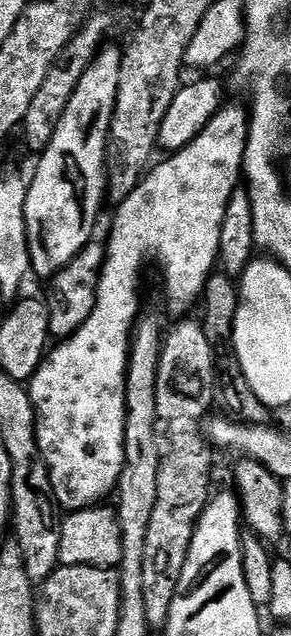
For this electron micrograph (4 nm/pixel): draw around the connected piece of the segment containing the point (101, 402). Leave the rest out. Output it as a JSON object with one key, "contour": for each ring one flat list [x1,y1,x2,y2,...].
{"contour":[[229,105,223,106,220,111,216,112,215,115,212,117,210,123,202,132,199,133,198,136,192,142,187,145,187,147,180,148,179,151,173,152,168,159,164,160,162,164,157,167,157,165,151,166,149,168,148,174,139,182,138,186,131,191,130,196,126,199,121,200,117,204,118,212,114,215,114,224,110,227,110,240,105,240,105,247,106,247,106,260,103,261,102,273,99,277,99,285,98,285,98,296,95,299,95,309,91,316,88,317,86,321,84,321,83,325,74,335,70,336,65,341,59,342,57,345,58,347,51,346,49,350,47,350,42,364,36,369,36,373,34,376,28,380,28,394,30,400,32,401,32,405,34,406,34,424,36,425,36,437,38,438,38,448,42,450,42,459,46,462,46,466,50,468,50,490,52,492,53,498,56,500,57,506,59,508,63,507,63,512,69,513,72,511,84,511,88,507,93,507,95,505,101,504,103,502,102,499,105,497,106,494,113,492,115,488,118,486,118,478,122,476,122,470,124,469,124,465,126,464,126,369,130,362,130,345,132,342,132,332,140,318,140,310,138,311,138,306,141,305,142,299,138,296,138,290,142,287,142,266,145,265,149,259,159,259,162,262,162,275,166,278,166,295,168,298,171,299,172,302,175,303,178,307,186,307,189,303,197,304,199,300,202,298,202,292,206,289,206,283,210,279,211,275,215,274,216,268,219,266,220,260,218,258,218,250,220,249,220,225,224,225,224,213,228,209,228,201,231,197,234,196,234,192,239,190,240,183,239,181,243,178,244,175,244,168,246,166,246,146,248,145,248,141,250,140,250,113,249,110,245,106,243,107,229,107]]}

